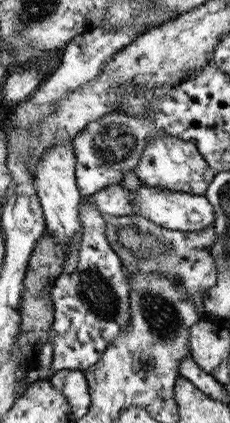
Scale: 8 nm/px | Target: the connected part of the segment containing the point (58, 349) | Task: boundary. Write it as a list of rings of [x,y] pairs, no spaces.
[[[82,197],[82,203],[79,205],[79,218],[82,223],[82,227],[84,227],[84,233],[82,236],[82,241],[79,243],[74,255],[78,260],[78,266],[74,269],[74,272],[70,273],[62,273],[62,275],[58,276],[54,280],[54,283],[51,283],[51,295],[50,301],[51,306],[53,308],[53,324],[51,325],[50,332],[48,333],[48,342],[53,345],[53,362],[51,368],[43,368],[39,365],[34,365],[33,369],[29,374],[24,377],[25,383],[34,383],[36,379],[38,380],[49,380],[51,376],[53,376],[57,371],[62,371],[64,369],[74,369],[74,370],[85,370],[89,368],[91,365],[94,365],[100,358],[101,355],[106,351],[106,346],[109,346],[110,342],[114,342],[114,339],[118,339],[118,335],[122,335],[124,331],[128,331],[130,329],[130,312],[129,311],[129,283],[127,283],[127,279],[125,278],[125,269],[123,267],[123,263],[120,257],[111,249],[111,245],[108,243],[105,235],[104,235],[104,221],[102,221],[102,213],[98,211],[98,209],[94,209],[94,207],[90,207],[90,205],[84,205]]]

